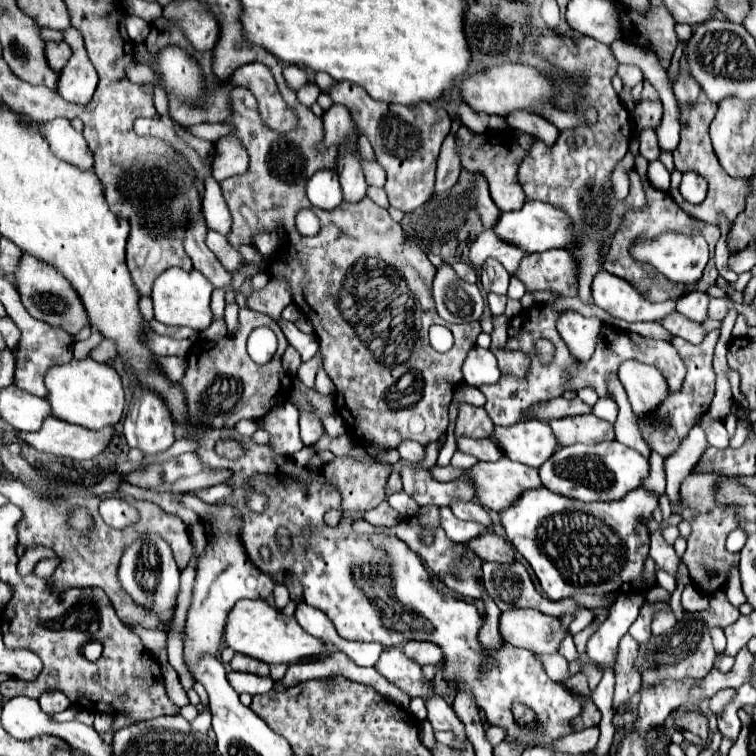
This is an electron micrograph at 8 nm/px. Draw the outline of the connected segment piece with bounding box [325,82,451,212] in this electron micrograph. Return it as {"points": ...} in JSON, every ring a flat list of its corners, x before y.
{"points":[[337,82,325,94,329,94,333,102,347,106,361,132,369,138,377,162,387,172,385,192,389,196,391,206,403,212,413,212,415,208,425,204,433,194,435,168,441,142,445,140,451,128,447,112,429,102,423,102,421,106,385,104,373,100,361,86,349,82]]}

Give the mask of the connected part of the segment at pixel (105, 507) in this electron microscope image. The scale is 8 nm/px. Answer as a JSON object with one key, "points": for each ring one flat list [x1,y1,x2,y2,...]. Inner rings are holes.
{"points":[[108,498,101,501,99,513,111,528,127,528,137,522,139,512,133,506,119,498]]}

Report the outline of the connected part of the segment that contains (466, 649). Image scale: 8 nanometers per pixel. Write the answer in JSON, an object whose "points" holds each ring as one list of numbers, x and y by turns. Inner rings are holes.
{"points":[[219,428,219,430,199,430,199,432,189,432,191,440,199,442,199,456,205,460,205,464,213,466,213,468,231,468,235,470,235,474,231,476,231,480,227,484,231,484,235,488,235,494,219,504,231,504,235,508,241,510,243,514,243,530,241,530,241,538,245,544,245,550,249,554,249,558,253,560,253,564,257,568,261,568,263,572,267,572,273,582,277,584,291,584,295,580,299,580,303,584,303,598,309,606,319,608,321,612,325,612,329,616,329,620,333,622,333,626,337,628,339,636,345,640,359,640,359,642,379,642,383,646,399,646,405,644,409,640,425,640,425,642,433,642,439,648,443,648,443,678,447,682,449,688,461,692,461,688,465,688,465,692,469,692,477,704,477,708,481,712,485,712,485,718,491,726,499,726,503,728,505,740,507,742,515,742,517,734,521,734,523,738,523,746,551,746,553,740,567,736,569,732,573,732,573,728,569,726,569,722,573,718,577,718,581,714,581,700,577,694,573,694,569,688,565,688,559,682,553,682,547,674,543,664,537,660,537,656,529,650,523,648,515,648,509,644,501,644,499,650,495,650,493,654,487,654,481,644,479,644,479,630,483,624,483,616,479,614,479,610,465,602,465,600,457,600,453,596,445,596,443,592,437,590,437,586,431,582,421,558,397,536,383,536,383,534,373,534,373,536,361,536,357,532,351,530,351,520,343,520,339,522,339,526,335,528,327,528,323,524,323,514,329,508,339,508,341,504,341,496,335,492,335,488,323,484,323,476,321,472,311,472,307,468,303,468,303,476,293,476,293,460,285,458,285,456,277,456,271,446,267,444,255,444,249,436,241,436,237,434,233,428],[221,438,233,438,237,442,241,442,245,446,245,452,235,458,223,458,215,452,215,444],[245,486,251,486,255,492,261,492,267,496,271,510,265,512,251,512,245,504,245,496,247,490],[279,526,285,526,291,530,293,536,293,544,289,550,281,550,275,542,275,532],[261,546,267,546,271,550,271,558,267,562,263,562,259,550],[481,668,489,668,491,674,481,674],[513,702,519,702,527,708,531,708,537,716,537,728,521,728,517,726,511,706]]}

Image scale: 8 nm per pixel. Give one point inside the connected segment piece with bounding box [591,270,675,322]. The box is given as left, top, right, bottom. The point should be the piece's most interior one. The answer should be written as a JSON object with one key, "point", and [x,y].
{"point":[618,297]}

